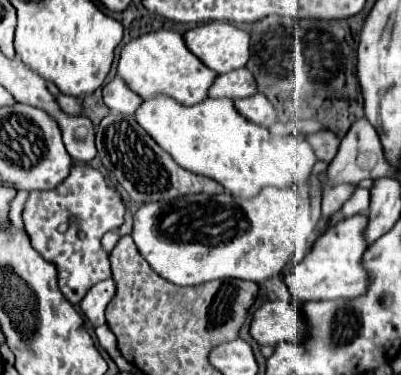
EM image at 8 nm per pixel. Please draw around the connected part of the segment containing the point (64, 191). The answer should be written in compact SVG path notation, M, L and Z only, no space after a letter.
M73 165L69 177L63 183L59 183L55 189L31 191L23 211L25 229L29 233L33 249L39 255L43 255L47 261L57 265L59 289L71 303L79 303L95 283L111 277L111 263L109 263L109 255L101 249L101 237L107 231L117 229L123 223L123 215L125 215L125 205L121 193L115 187L109 187L105 177L89 165Z

